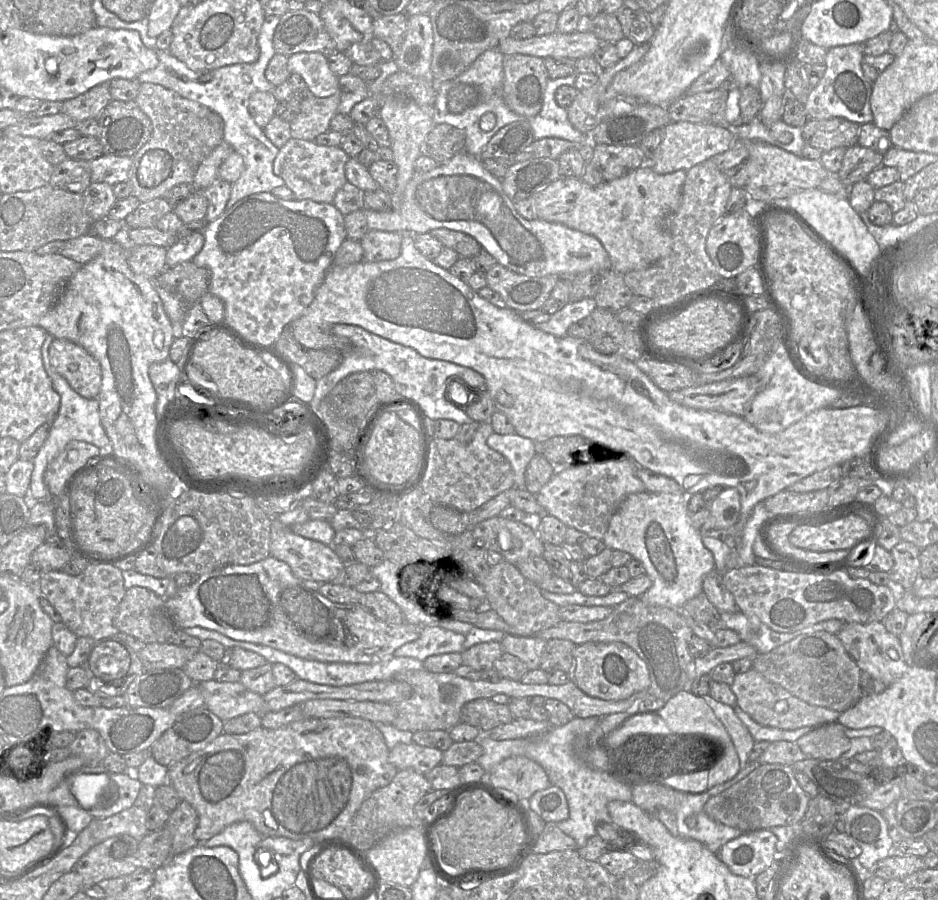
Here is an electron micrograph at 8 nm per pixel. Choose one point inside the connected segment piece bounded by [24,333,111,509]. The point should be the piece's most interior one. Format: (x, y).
(78, 418)

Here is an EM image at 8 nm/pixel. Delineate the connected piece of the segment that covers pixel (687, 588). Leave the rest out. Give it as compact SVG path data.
M648 491L631 494L611 517L605 533L603 542L607 548L627 552L643 564L652 586L640 598L649 606L681 610L687 601L703 592L704 578L715 569L713 554L703 545L702 534L691 523L686 499L685 493L684 496Z

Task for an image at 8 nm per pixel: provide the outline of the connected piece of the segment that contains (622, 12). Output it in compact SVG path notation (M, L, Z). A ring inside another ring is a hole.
M624 6L616 13L624 37L634 45L649 43L654 35L655 28L651 24L648 14L643 9L633 11Z

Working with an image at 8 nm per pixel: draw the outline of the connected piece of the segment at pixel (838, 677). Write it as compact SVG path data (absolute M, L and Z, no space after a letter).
M826 631L801 634L768 653L757 654L752 668L806 703L839 713L853 707L863 696L862 671L838 636Z

